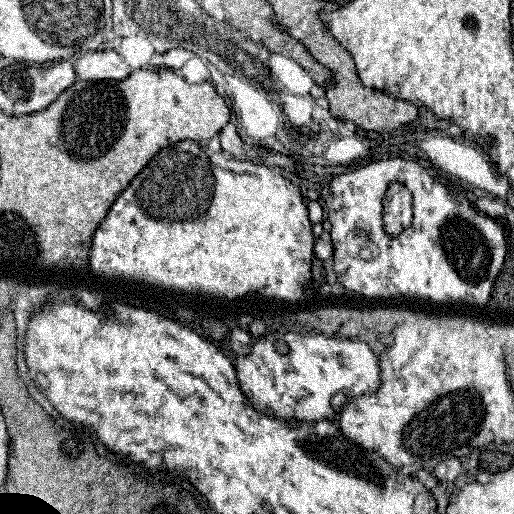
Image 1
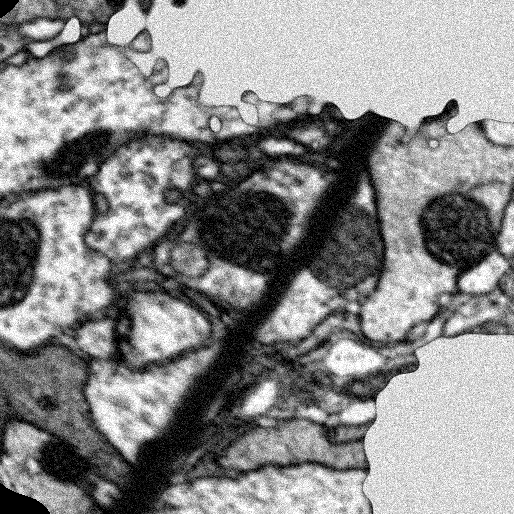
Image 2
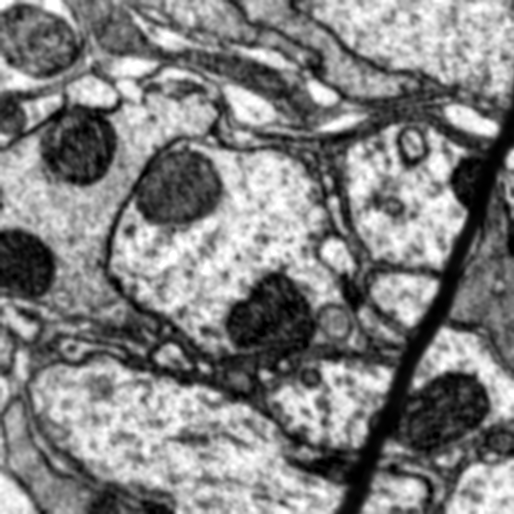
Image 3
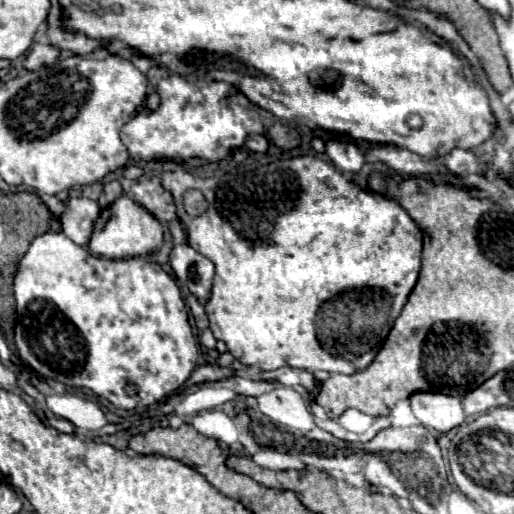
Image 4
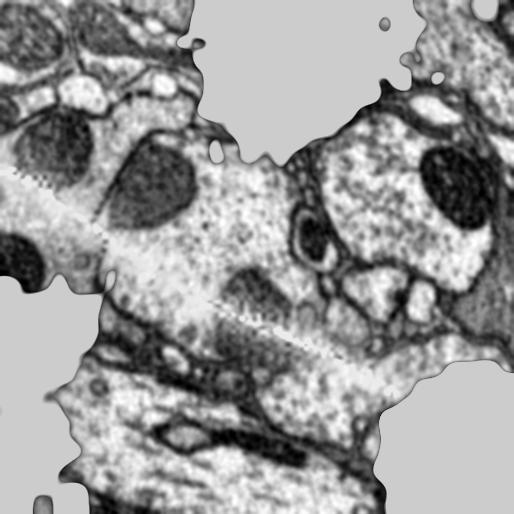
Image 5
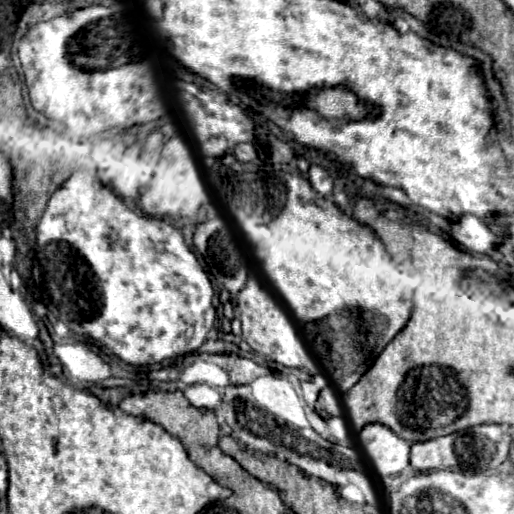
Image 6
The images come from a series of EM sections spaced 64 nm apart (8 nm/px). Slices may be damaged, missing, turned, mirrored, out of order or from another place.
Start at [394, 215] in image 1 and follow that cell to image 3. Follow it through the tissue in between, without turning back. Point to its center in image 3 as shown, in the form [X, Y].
[412, 142]

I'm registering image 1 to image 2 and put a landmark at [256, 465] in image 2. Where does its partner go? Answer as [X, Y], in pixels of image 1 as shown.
[394, 104]

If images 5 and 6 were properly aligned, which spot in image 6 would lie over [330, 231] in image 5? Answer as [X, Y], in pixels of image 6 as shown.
[204, 259]

